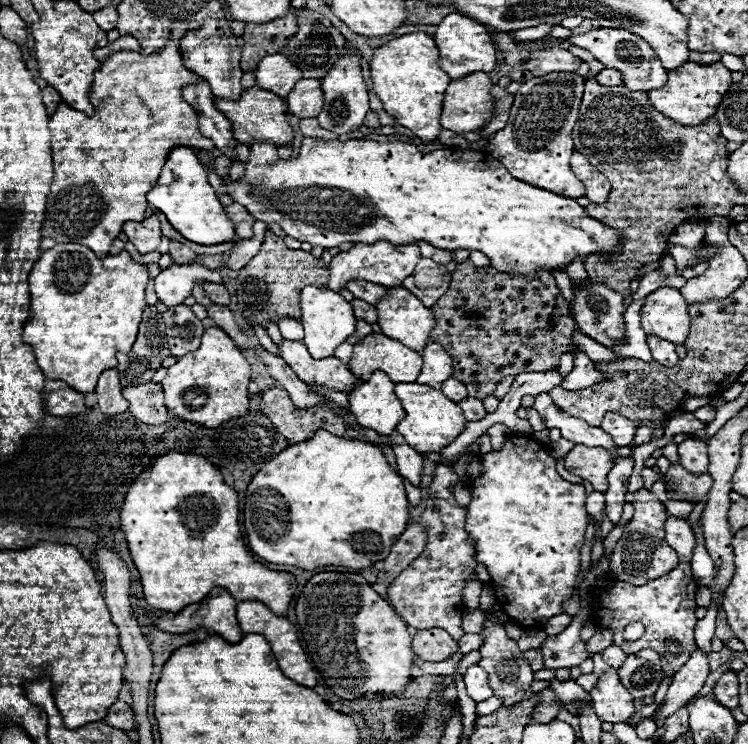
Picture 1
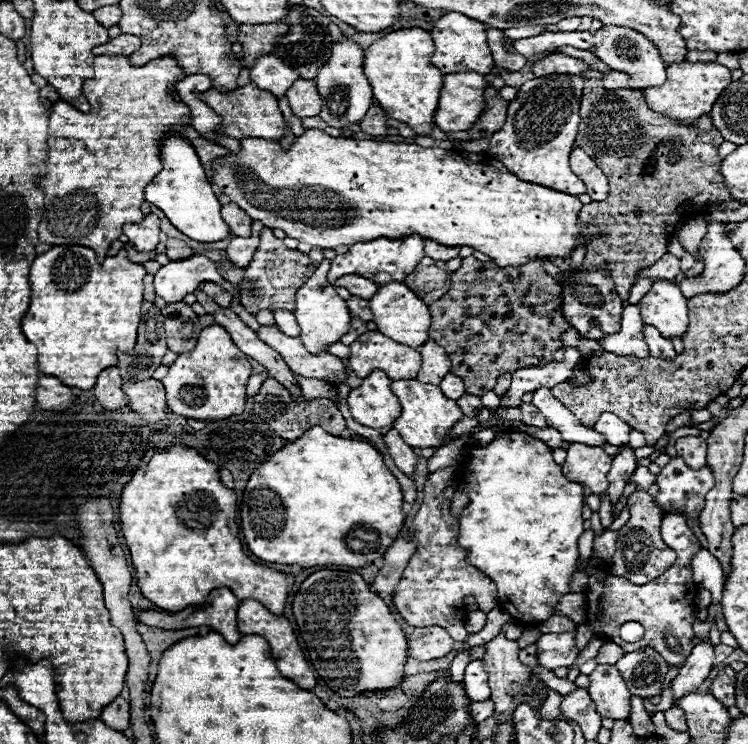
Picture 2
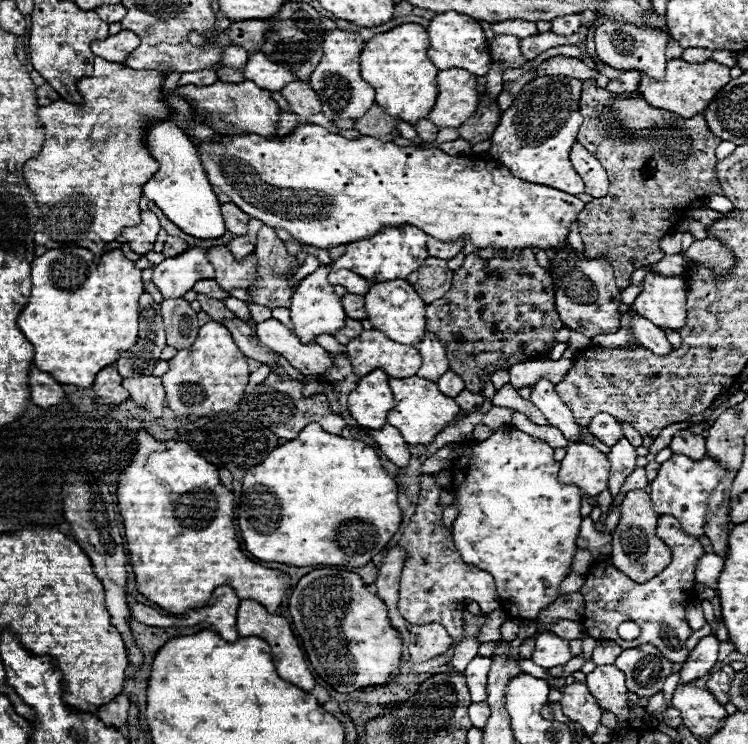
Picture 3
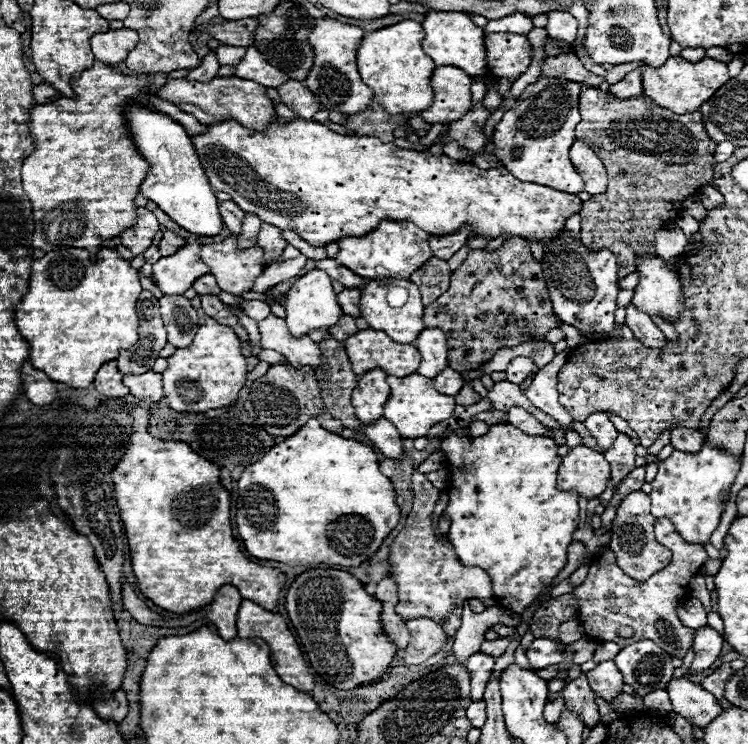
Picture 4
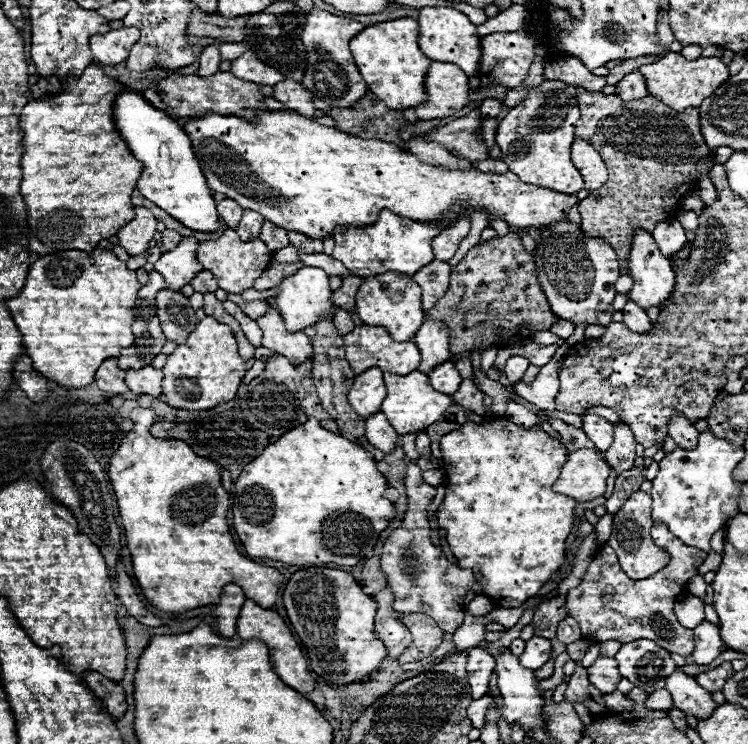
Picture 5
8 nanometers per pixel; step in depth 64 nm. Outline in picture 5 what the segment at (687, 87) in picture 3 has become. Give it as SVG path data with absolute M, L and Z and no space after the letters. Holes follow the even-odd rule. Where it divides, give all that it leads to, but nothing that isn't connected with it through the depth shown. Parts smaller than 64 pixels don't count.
M668 52L662 60L654 64L646 64L638 68L646 80L648 92L660 100L662 104L668 104L676 112L684 112L686 108L698 108L704 98L708 98L724 80L730 78L726 64L720 58L698 58L698 60L686 60L680 54Z

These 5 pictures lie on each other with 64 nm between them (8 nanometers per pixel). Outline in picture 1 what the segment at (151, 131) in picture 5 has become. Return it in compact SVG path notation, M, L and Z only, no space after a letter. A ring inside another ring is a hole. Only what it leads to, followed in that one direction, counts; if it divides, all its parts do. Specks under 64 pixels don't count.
M178 146L168 156L162 174L158 178L158 186L148 192L148 204L158 208L168 222L190 242L202 246L214 246L232 242L236 238L234 222L226 216L224 206L220 204L214 188L208 184L206 168L198 162L194 150Z

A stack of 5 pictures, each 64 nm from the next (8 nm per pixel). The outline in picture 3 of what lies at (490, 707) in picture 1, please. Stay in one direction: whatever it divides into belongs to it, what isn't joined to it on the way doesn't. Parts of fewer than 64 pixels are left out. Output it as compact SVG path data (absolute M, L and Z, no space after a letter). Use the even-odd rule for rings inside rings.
M472 702L472 704L468 706L468 714L470 714L472 726L476 726L476 728L484 728L484 726L486 726L486 720L490 718L490 708L488 708L486 702L480 702L480 704Z

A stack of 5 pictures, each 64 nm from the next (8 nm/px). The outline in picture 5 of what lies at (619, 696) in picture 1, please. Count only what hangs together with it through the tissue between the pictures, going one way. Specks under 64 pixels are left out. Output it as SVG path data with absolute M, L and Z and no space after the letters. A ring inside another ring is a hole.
M596 658L596 662L588 668L588 680L602 694L612 694L620 682L618 664L614 658Z

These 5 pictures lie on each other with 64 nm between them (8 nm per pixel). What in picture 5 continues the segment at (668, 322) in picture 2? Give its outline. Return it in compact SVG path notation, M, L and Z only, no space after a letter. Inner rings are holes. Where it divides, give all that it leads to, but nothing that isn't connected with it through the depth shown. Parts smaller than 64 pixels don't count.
M636 232L632 252L630 252L630 276L634 286L630 290L630 300L640 304L640 308L664 308L676 278L670 260L660 254L656 242L646 232Z

